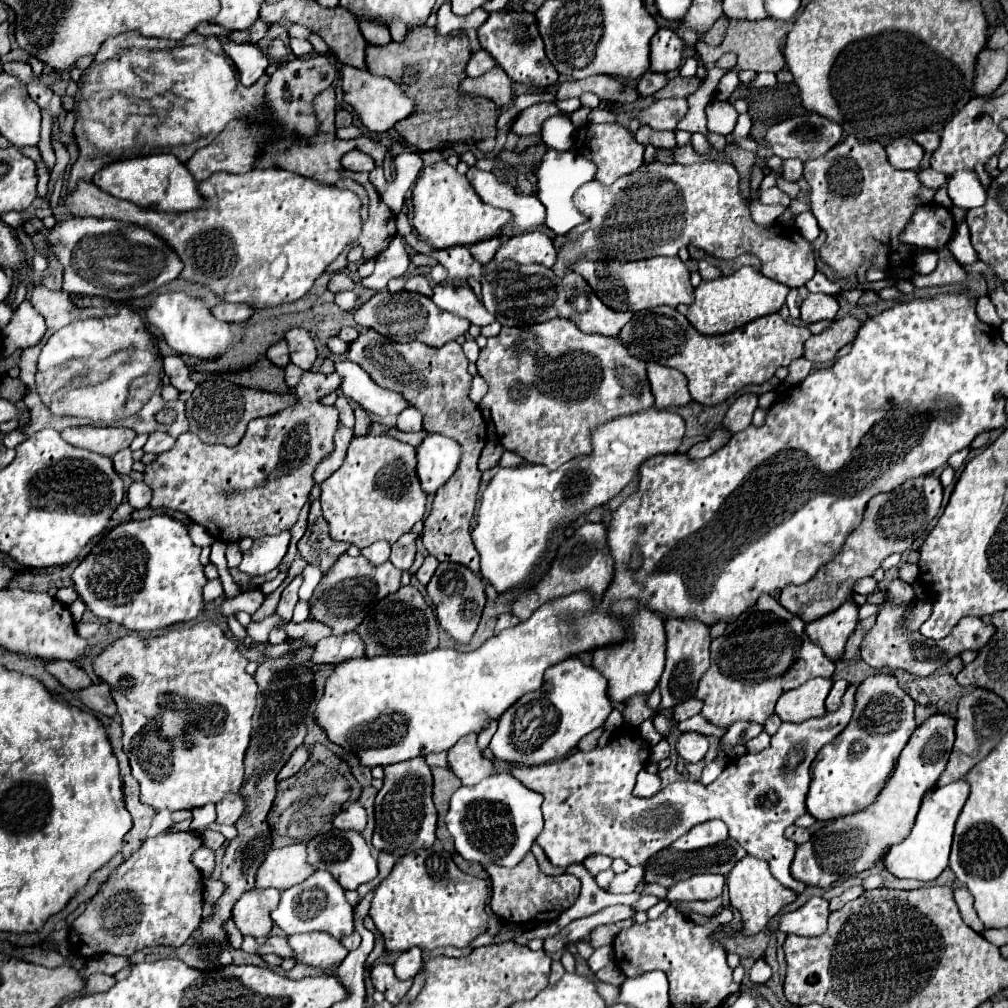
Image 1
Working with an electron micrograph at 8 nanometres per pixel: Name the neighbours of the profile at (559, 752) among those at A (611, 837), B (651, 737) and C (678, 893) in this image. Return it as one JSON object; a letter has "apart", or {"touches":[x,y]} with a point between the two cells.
{"A":{"touches":[545,763]},"B":"apart","C":"apart"}

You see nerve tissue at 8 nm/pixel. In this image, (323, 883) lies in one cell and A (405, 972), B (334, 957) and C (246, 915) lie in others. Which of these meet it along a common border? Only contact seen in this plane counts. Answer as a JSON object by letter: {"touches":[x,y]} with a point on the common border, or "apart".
{"A":"apart","B":{"touches":[316,931]},"C":{"touches":[275,908]}}

